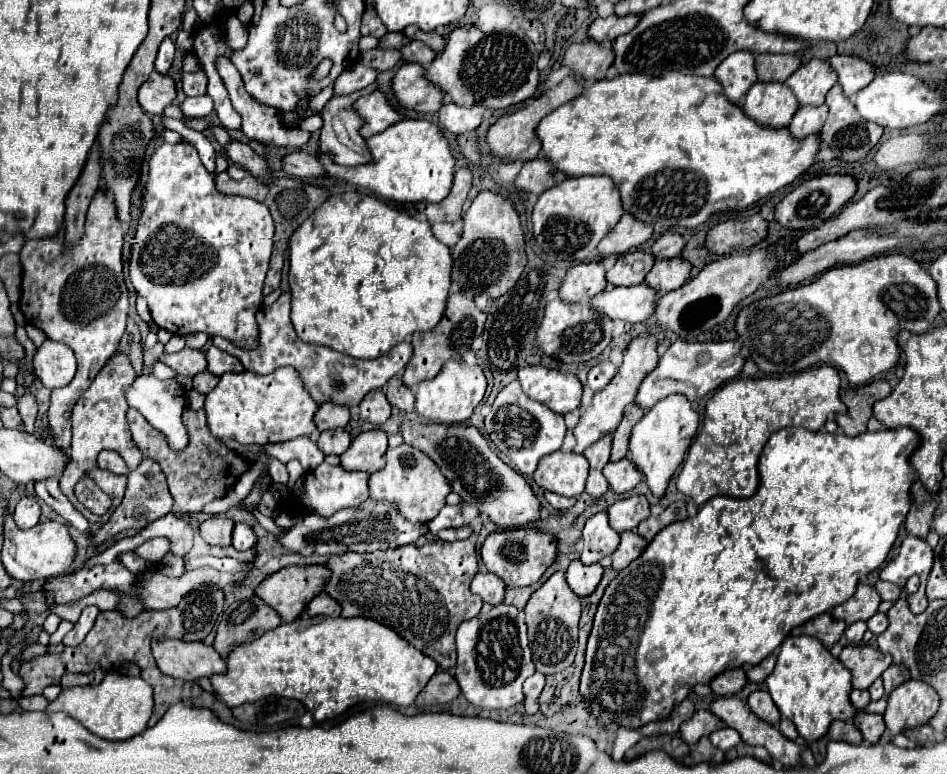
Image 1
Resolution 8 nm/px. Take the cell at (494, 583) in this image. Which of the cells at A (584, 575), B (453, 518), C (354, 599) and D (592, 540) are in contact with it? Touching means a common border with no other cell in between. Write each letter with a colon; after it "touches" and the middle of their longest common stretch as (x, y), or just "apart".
A: apart
B: apart
C: touches (472, 592)
D: apart

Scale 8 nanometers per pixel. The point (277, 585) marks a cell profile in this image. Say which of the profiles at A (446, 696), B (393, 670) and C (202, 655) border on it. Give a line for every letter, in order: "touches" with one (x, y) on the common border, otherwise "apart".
A: apart
B: touches (294, 620)
C: apart

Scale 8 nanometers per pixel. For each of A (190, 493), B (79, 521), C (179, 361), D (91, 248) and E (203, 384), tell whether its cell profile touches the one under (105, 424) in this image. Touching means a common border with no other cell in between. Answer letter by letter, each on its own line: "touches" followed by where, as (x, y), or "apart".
A: touches (131, 434)
B: touches (72, 502)
C: apart
D: touches (81, 395)
E: apart

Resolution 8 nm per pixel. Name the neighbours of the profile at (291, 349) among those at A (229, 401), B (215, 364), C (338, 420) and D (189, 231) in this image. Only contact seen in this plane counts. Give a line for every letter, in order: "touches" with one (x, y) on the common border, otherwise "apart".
A: touches (298, 375)
B: touches (230, 355)
C: touches (337, 404)
D: touches (236, 344)

